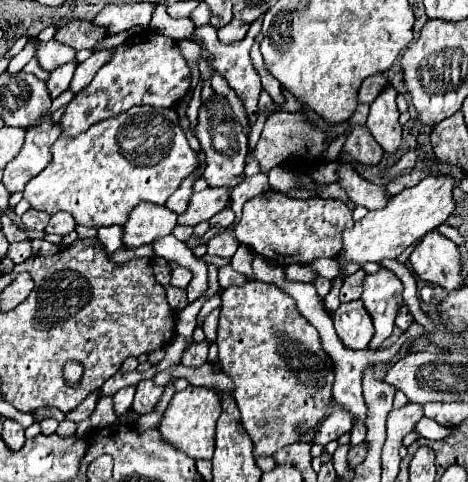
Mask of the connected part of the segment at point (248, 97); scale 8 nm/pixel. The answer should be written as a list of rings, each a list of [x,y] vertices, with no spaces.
[[[262,18],[254,20],[250,24],[250,30],[246,34],[246,38],[242,38],[242,42],[234,42],[234,44],[220,44],[220,40],[216,38],[216,28],[214,26],[200,26],[196,28],[196,40],[204,40],[206,42],[206,48],[208,52],[212,54],[214,62],[212,66],[216,68],[216,72],[220,72],[228,84],[234,88],[234,92],[240,96],[240,100],[244,102],[244,108],[248,112],[248,118],[250,122],[256,120],[256,112],[258,112],[258,96],[260,96],[260,90],[262,90],[262,84],[260,84],[260,76],[252,64],[252,58],[250,58],[250,48],[254,44],[254,38],[256,34],[260,34],[262,30]]]

